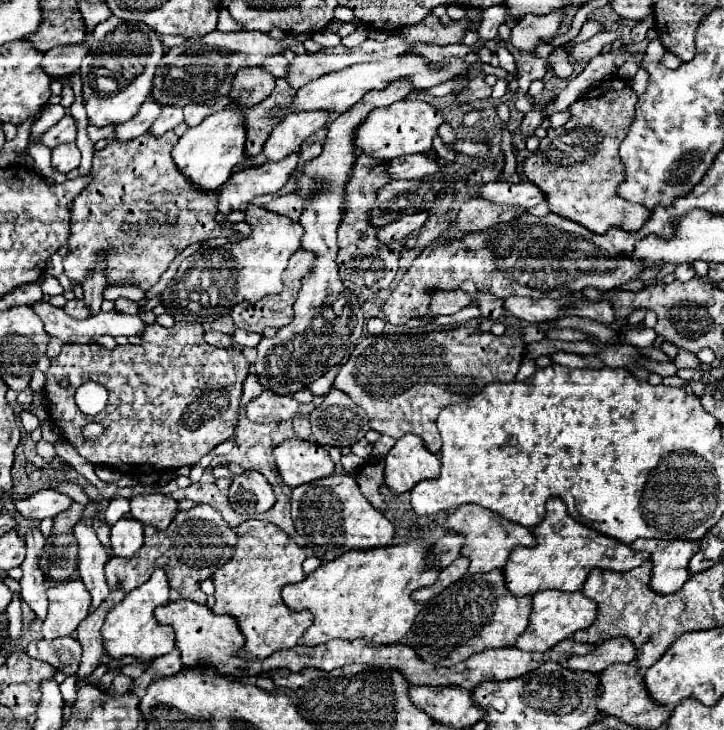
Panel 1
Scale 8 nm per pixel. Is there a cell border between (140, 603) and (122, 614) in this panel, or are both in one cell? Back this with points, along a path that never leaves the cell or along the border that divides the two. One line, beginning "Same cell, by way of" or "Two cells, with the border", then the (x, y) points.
Same cell, by way of (130, 604)

